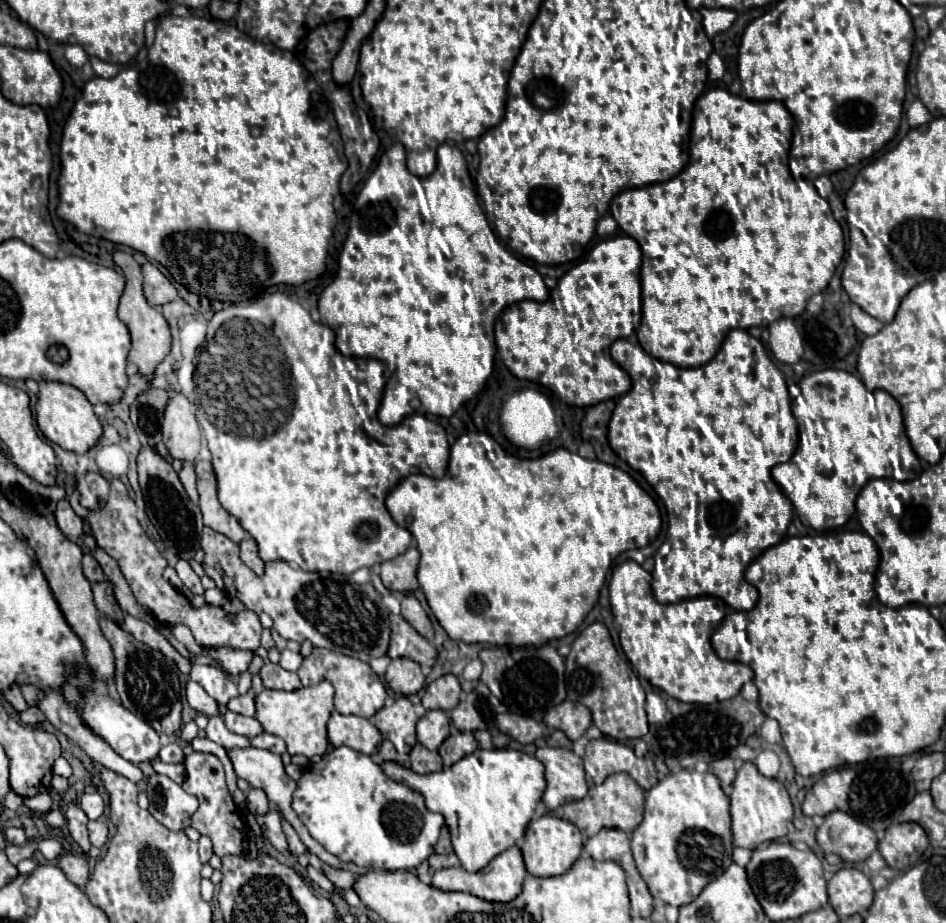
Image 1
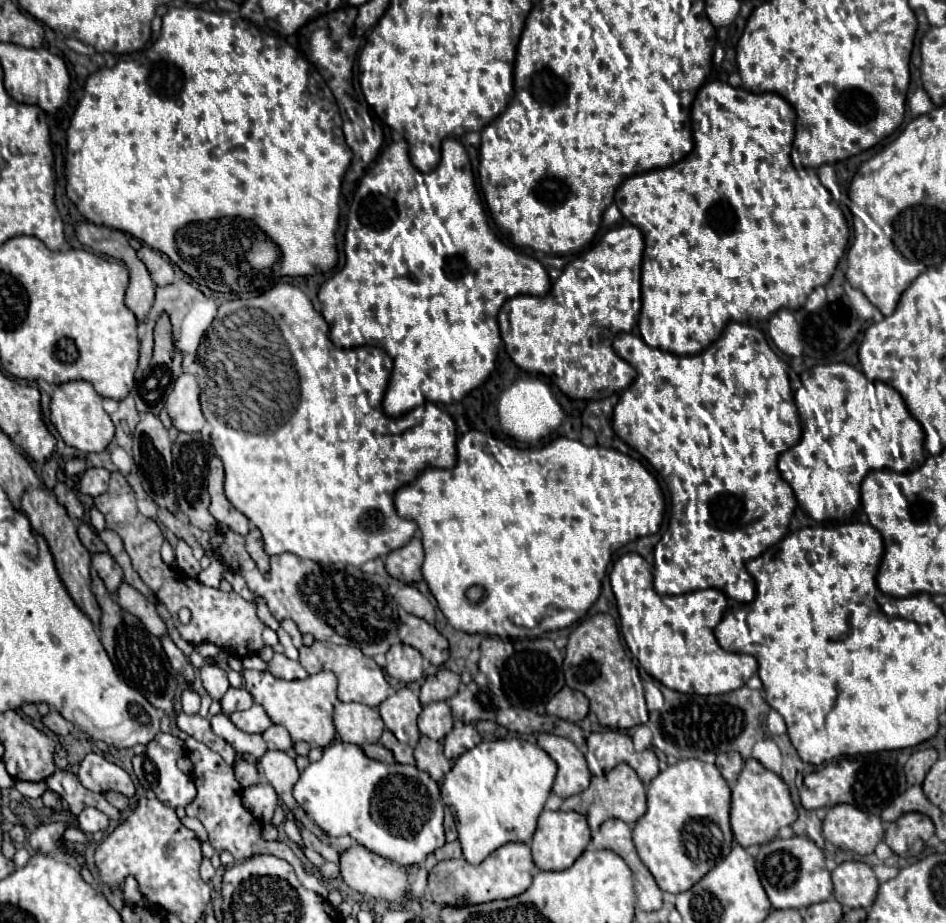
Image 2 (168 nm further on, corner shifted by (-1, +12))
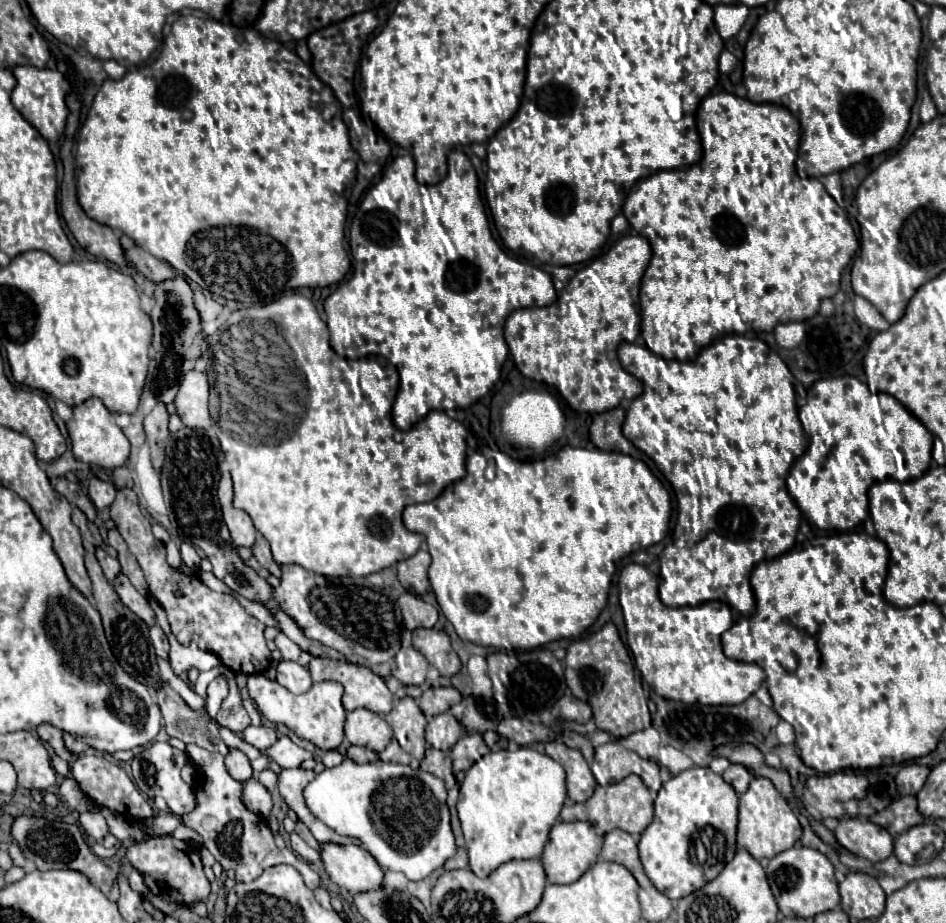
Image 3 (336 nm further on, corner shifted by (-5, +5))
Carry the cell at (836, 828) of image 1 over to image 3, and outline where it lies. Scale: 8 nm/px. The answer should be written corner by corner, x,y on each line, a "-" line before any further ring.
842,818
834,830
834,836
842,848
870,862
880,862
892,854
892,836
874,822

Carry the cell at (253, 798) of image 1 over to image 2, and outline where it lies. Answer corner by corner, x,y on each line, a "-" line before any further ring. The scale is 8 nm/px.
236,759
236,767
234,767
234,775
238,779
238,783
242,787
250,787
250,785
256,785
260,781
258,777
258,769
254,763
248,763
244,759

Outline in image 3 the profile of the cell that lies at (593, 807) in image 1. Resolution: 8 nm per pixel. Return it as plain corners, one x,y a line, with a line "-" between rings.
630,774
628,778
624,778
616,784
610,784
606,788
598,786
594,790
592,798
582,802
582,804
564,806
560,812
560,818
564,822
588,820
596,828
596,832
600,836
604,836
606,832
610,832
614,828
626,830
630,834
640,834
652,822
652,814
654,814
654,808
652,808
652,796
650,796
648,788
644,786
644,782
640,782
640,778
636,778
636,774

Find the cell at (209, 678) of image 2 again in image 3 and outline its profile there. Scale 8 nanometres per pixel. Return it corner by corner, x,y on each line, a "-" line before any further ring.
218,676
214,678
210,684
208,684
208,698
206,698
206,710
208,714
214,718
216,712
220,710
220,704
222,700
228,696
228,682
226,678

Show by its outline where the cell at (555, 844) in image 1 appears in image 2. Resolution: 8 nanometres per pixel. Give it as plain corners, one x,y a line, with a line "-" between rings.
542,811
538,817
538,829
532,839
532,857
534,865
540,871
564,871
568,869
588,847
590,843
590,827
586,817
574,811

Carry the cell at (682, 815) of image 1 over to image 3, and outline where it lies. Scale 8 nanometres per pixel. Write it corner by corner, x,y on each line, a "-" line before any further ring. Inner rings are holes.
694,766
672,776
658,790
654,820
638,842
640,860
652,884
670,900
678,900
714,880
736,854
736,822
738,796
720,774
714,774
710,782
708,770
-
696,840
706,848
704,864
696,858

